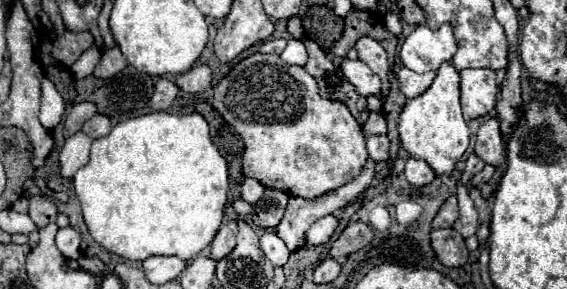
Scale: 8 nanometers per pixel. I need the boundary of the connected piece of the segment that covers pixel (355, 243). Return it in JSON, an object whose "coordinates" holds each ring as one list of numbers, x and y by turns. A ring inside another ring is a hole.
{"coordinates":[[356,221,356,223,348,223,348,227,340,233,340,237,332,243,330,247,330,255,334,259,342,257,342,255,350,255,358,249,362,249,364,245,368,245,372,241,374,233,370,229,370,225]]}

